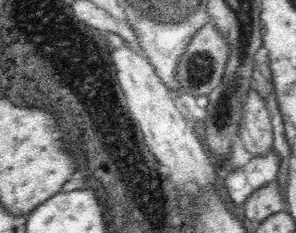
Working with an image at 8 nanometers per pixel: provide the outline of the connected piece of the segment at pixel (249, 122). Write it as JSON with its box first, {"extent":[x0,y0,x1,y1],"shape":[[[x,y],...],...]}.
{"extent":[239,89,274,157],"shape":[[[252,89],[243,104],[239,138],[252,156],[263,157],[272,150],[274,135],[266,101]]]}

